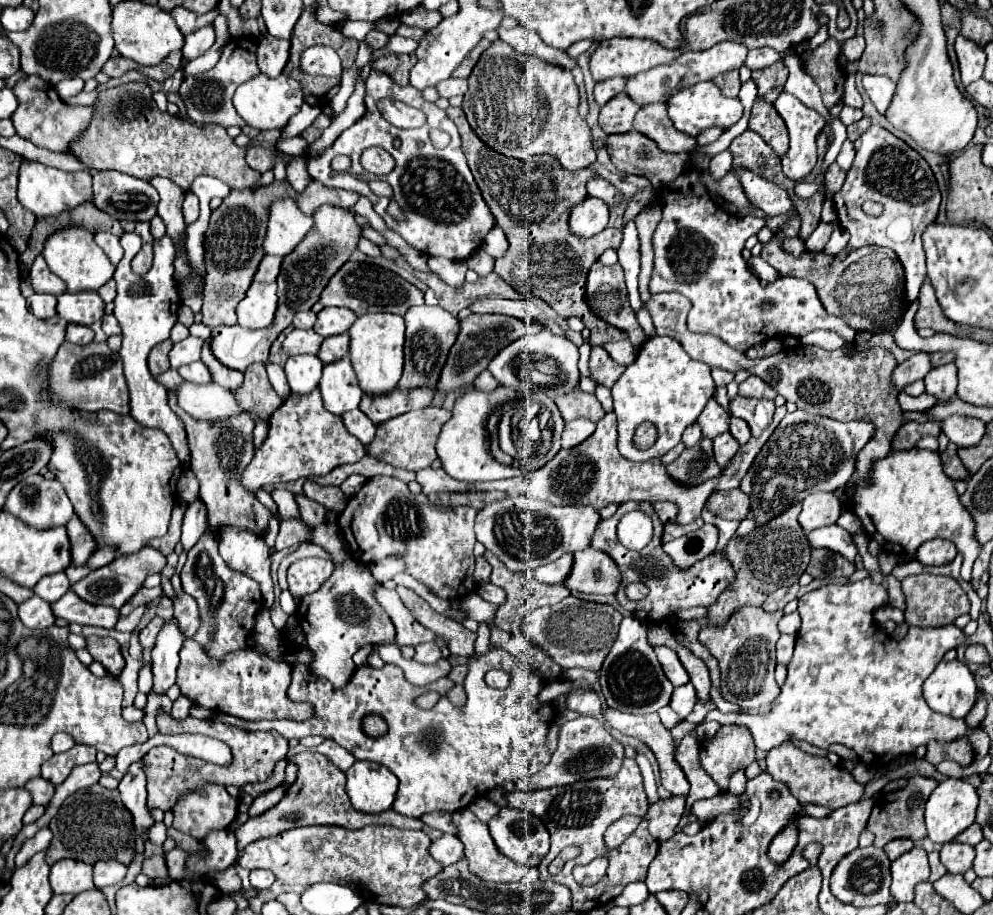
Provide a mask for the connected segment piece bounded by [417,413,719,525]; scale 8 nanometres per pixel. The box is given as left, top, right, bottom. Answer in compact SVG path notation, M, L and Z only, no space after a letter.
M605 413L605 417L597 423L595 433L583 441L581 445L573 449L561 449L555 459L551 459L543 469L537 469L533 473L515 477L515 479L503 479L503 481L477 481L477 483L463 483L455 481L449 477L443 469L421 469L417 471L417 481L423 487L423 493L439 493L439 491L507 491L509 495L527 495L535 499L545 499L547 503L553 505L589 505L593 509L601 509L609 503L625 503L625 501L647 501L647 503L657 503L657 501L671 501L677 503L679 507L679 517L677 523L687 525L695 521L701 515L701 509L709 497L709 493L715 489L719 479L705 481L697 487L683 487L677 485L667 473L665 467L661 465L659 459L651 459L647 463L633 463L623 459L617 453L617 421L615 413Z

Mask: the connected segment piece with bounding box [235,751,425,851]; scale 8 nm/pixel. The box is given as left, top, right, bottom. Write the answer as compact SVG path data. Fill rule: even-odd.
M303 751L295 755L293 761L299 765L299 773L297 773L297 781L287 787L283 801L277 803L267 813L253 817L235 829L239 851L243 851L243 847L249 845L251 841L273 837L287 829L305 827L305 825L337 825L345 829L361 829L365 825L391 825L399 829L423 829L425 823L421 819L405 817L401 813L395 813L393 809L383 811L379 815L367 815L367 813L357 811L345 793L345 773L339 767L335 767L325 755L315 753L315 751Z

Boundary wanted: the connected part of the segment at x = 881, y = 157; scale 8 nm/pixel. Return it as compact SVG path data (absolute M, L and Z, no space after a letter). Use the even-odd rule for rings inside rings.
M871 125L855 141L855 151L857 155L851 169L847 171L847 179L833 197L839 223L851 235L847 247L843 249L843 257L849 251L861 249L865 245L881 245L893 249L905 271L905 301L913 305L919 295L921 281L927 275L921 233L931 221L935 221L941 203L937 181L927 161L917 151L913 151L905 141L901 141L883 127ZM865 201L881 203L883 213L879 217L867 215L863 211Z

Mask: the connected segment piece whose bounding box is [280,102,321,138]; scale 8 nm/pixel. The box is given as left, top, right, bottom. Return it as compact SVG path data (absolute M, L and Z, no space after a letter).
M304 102L301 109L288 121L287 125L281 130L281 138L299 136L316 117L321 113L321 108L311 106Z

